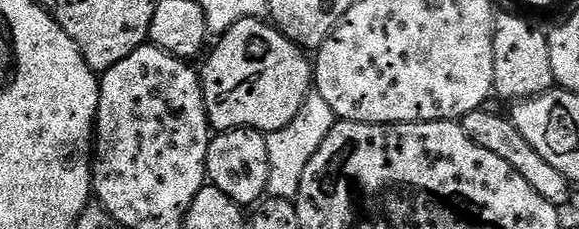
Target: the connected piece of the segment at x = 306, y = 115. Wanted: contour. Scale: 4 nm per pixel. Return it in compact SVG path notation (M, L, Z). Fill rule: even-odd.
M317 92L307 94L305 103L301 103L301 111L293 115L293 123L281 127L281 131L266 134L267 154L269 155L269 179L267 193L286 201L292 200L299 194L301 175L305 175L305 167L309 167L309 159L317 155L317 147L325 143L325 135L333 131L336 123L335 112L325 99Z

